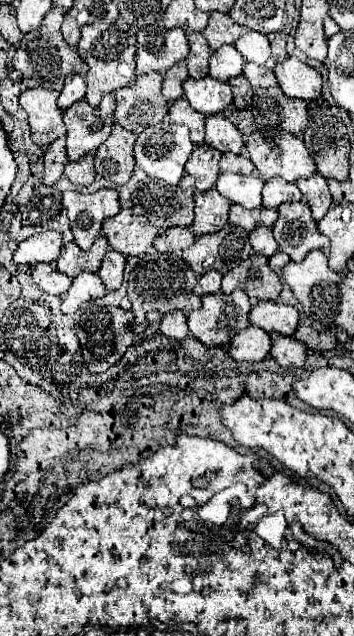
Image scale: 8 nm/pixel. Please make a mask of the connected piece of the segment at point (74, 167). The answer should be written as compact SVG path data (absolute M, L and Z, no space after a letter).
M84 155L78 161L70 161L66 165L64 175L74 183L74 185L90 185L94 181L94 155Z

